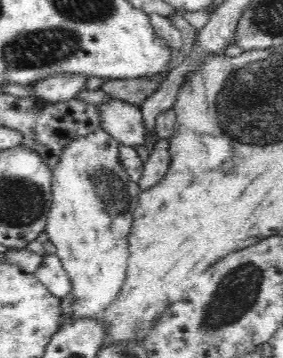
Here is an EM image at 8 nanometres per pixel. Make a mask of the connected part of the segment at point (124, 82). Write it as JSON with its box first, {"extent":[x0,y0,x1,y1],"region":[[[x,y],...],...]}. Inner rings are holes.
{"extent":[101,58,179,106],"region":[[[174,58],[175,62],[172,62],[169,65],[169,68],[160,75],[150,76],[150,78],[124,78],[124,79],[109,79],[105,80],[101,85],[101,90],[105,92],[106,95],[109,95],[111,98],[120,99],[130,104],[135,104],[141,106],[141,104],[161,85],[161,82],[165,79],[165,76],[168,75],[170,70],[174,70],[178,65],[179,61]]]}

